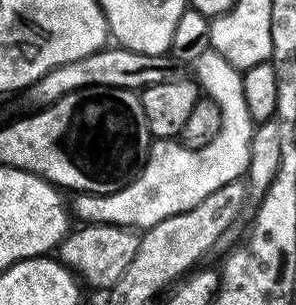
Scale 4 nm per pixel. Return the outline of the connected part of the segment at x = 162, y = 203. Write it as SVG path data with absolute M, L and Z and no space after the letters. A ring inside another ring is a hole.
M211 48L202 52L202 56L194 63L194 70L195 81L207 97L215 100L222 112L222 128L218 136L214 136L210 144L197 150L191 150L179 140L153 141L152 150L138 177L118 192L76 192L71 195L71 213L75 217L77 214L81 223L127 226L143 232L170 216L178 216L178 212L194 208L194 204L202 204L202 200L206 200L210 192L218 192L218 188L245 177L251 160L254 123L250 108L246 108L244 75L234 68L234 64L230 64L230 60L225 60L217 50Z

